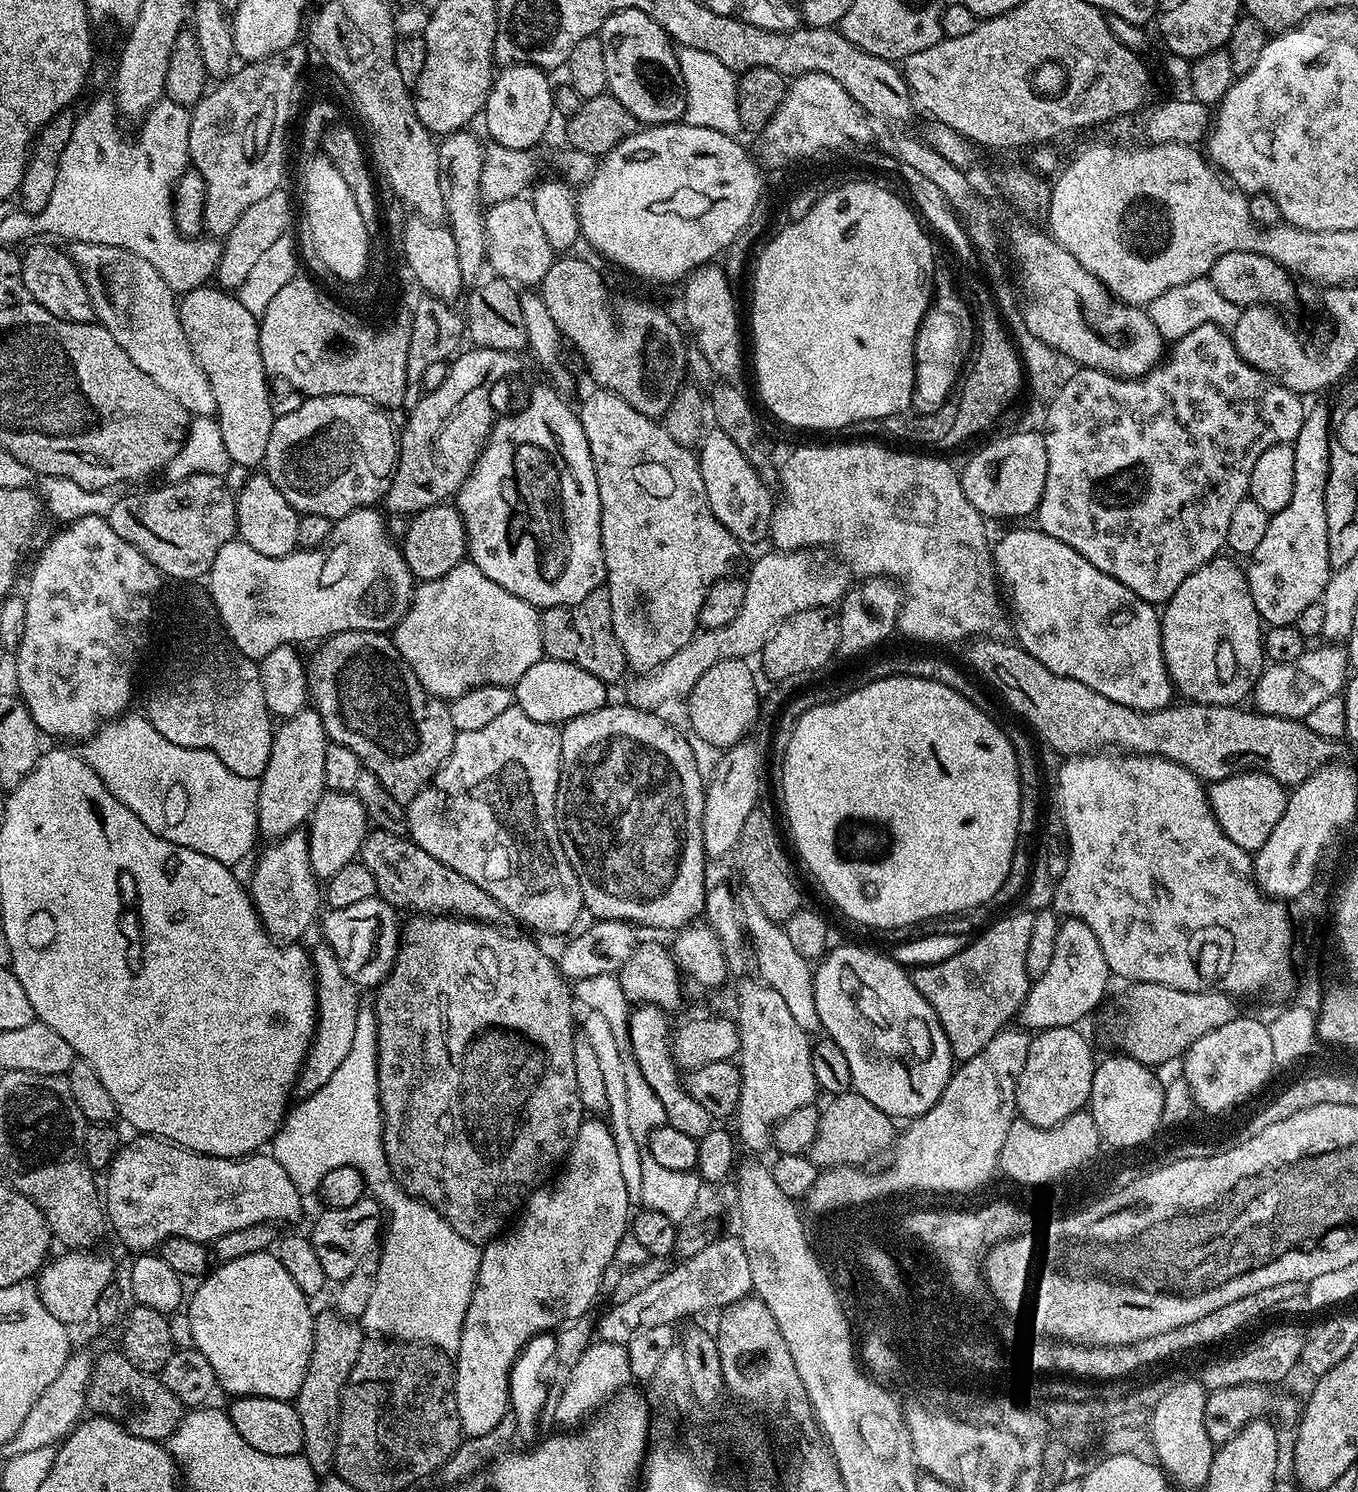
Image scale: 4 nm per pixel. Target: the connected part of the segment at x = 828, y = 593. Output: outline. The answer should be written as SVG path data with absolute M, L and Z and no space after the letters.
M808 550L771 551L758 557L748 576L746 575L746 599L742 602L742 610L738 610L734 617L734 622L726 622L726 626L717 628L697 630L690 642L686 642L686 646L682 646L678 654L666 658L662 666L652 672L637 675L636 681L628 688L627 703L634 708L660 710L663 704L668 704L671 700L683 701L694 690L694 682L698 682L698 678L702 678L702 674L706 674L710 666L718 666L718 662L727 660L748 660L755 657L774 634L776 627L786 618L811 608L831 609L844 599L850 580L843 571L840 573L834 568L819 564L812 557L815 555Z

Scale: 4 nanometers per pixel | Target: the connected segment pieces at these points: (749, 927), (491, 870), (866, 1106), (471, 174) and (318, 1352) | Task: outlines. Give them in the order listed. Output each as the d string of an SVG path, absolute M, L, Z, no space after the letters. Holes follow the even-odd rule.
M750 906L744 918L744 926L754 950L756 968L761 976L761 981L770 985L778 994L782 995L783 1002L790 1009L790 1014L796 1019L798 1026L809 1034L821 1031L818 1010L814 1004L814 986L812 978L814 975L809 959L803 954L798 944L794 944L790 938L791 933L785 927L774 923L762 914L760 909Z
M510 706L506 710L497 712L496 717L482 730L474 730L470 726L457 731L454 738L452 753L446 758L444 765L437 770L436 775L432 777L427 788L423 788L420 793L412 799L406 806L406 820L410 825L411 839L416 841L422 850L438 859L444 865L450 866L452 870L457 870L464 877L469 878L476 886L486 890L488 894L504 908L505 913L511 917L514 916L520 920L527 917L534 922L539 922L544 926L547 923L554 924L558 930L570 929L581 916L584 910L584 899L582 898L581 883L578 882L577 875L574 874L573 867L570 866L569 858L562 849L559 828L559 790L560 790L560 755L562 746L560 745L560 728L554 724L543 724L528 718L517 706ZM534 872L540 872L540 884L534 892Z
M855 1090L843 1092L841 1096L833 1096L827 1101L828 1105L823 1105L818 1122L818 1134L814 1138L812 1147L808 1149L806 1155L817 1169L835 1170L845 1166L868 1166L875 1156L880 1156L884 1151L891 1149L894 1144L894 1137L897 1135L898 1128L895 1128L893 1117L887 1116L874 1102L866 1102Z
M461 130L445 135L438 144L440 150L440 185L444 195L444 211L446 213L447 223L452 229L454 246L458 246L458 266L462 266L462 274L466 278L481 275L480 267L483 269L486 264L488 247L486 246L486 234L484 233L484 214L485 205L481 201L479 180L482 174L485 145L480 144L478 137L472 133L472 130Z
M335 1310L315 1317L312 1330L312 1353L306 1366L306 1378L295 1398L296 1413L302 1418L304 1451L313 1471L331 1473L336 1462L336 1435L340 1425L340 1396L350 1370L366 1342L366 1332L355 1319L345 1318ZM357 1324L357 1325L356 1325Z

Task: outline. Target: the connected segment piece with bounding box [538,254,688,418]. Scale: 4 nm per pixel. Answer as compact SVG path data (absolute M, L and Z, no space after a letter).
M564 254L553 259L550 270L546 270L538 285L542 302L546 302L549 314L554 317L554 326L558 326L561 336L571 347L572 344L576 347L595 387L617 392L623 400L630 402L630 406L634 406L634 410L638 410L638 414L663 417L678 390L686 383L688 344L681 325L676 325L662 309L644 300L635 300L632 296L620 296L615 300L611 290L604 285L603 274L590 261L579 260L572 255L576 254Z

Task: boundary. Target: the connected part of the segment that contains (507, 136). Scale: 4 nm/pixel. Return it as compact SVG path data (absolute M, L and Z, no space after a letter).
M510 64L501 67L495 73L492 89L484 103L482 121L488 127L491 143L501 144L502 147L535 149L536 143L544 136L548 123L554 117L552 106L553 81L548 81L549 73L542 68L536 68L532 64Z

